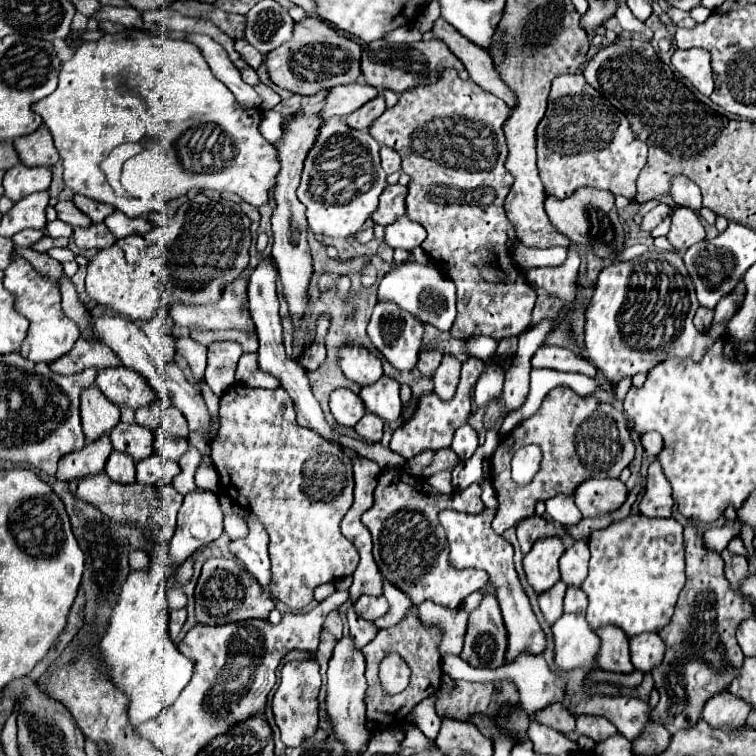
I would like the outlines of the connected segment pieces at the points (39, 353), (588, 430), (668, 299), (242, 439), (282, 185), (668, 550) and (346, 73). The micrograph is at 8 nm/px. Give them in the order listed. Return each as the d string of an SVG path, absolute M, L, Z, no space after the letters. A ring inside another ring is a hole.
M15 256L13 262L5 270L5 288L15 296L17 300L17 310L29 318L29 334L21 344L21 356L31 360L31 362L55 362L63 354L67 354L73 344L81 338L79 326L67 318L61 310L61 294L57 290L57 282L51 280L49 276L43 276L33 270L33 266L21 258Z
M553 388L541 408L519 426L515 426L505 438L501 438L497 452L491 456L491 484L499 500L499 510L493 520L493 530L503 534L523 518L535 514L535 504L545 502L557 494L573 496L575 488L589 478L619 478L619 474L631 464L635 456L635 444L629 432L629 422L623 412L615 408L599 412L599 400L595 396L581 398L571 388ZM537 444L541 448L541 468L535 478L521 486L511 478L511 456L517 448Z
M649 250L639 258L633 258L623 264L607 266L597 280L595 296L585 314L585 350L591 356L593 366L607 378L607 382L617 384L625 374L639 374L651 370L655 364L669 358L691 358L698 363L707 348L719 337L728 333L727 326L715 324L706 334L699 334L693 326L693 316L697 310L697 296L693 282L687 274L681 254Z
M237 384L221 396L217 418L219 436L211 444L211 460L219 474L221 492L235 506L257 514L269 534L271 596L289 608L305 608L317 586L351 576L359 564L357 548L339 530L339 522L353 502L353 464L341 454L339 446L331 446L331 442L313 434L313 430L305 430L297 424L293 402L289 402L289 396L281 388L251 390Z
M295 114L283 124L283 136L279 142L273 146L277 148L277 158L281 164L281 170L277 172L277 182L273 188L273 198L275 198L275 208L271 216L273 224L273 260L279 270L279 278L283 282L283 294L291 310L293 324L301 320L309 300L307 300L307 286L311 280L311 254L309 254L309 244L307 244L307 220L305 220L305 206L299 202L295 190L299 186L303 162L307 158L307 152L311 146L317 142L319 128L323 124L323 118L319 114L305 116L305 114Z
M643 514L627 516L603 530L595 530L589 536L589 576L581 584L589 598L587 622L595 630L599 626L619 626L627 636L637 636L643 632L657 632L661 626L669 624L677 594L685 584L685 550L683 550L683 526L677 520L645 518Z
M303 18L293 26L293 38L271 50L265 58L269 78L275 86L291 94L317 94L337 84L351 84L361 76L361 46L353 38L345 38L319 18Z

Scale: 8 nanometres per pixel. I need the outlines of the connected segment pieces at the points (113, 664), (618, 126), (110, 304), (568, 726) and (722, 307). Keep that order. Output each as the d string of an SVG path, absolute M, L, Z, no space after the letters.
M155 542L151 556L147 570L133 570L125 578L109 618L107 634L101 640L103 666L109 670L115 686L129 696L131 726L155 718L163 708L173 704L193 672L193 662L189 662L169 638L169 604L165 596L165 582L171 576L169 554L163 544Z
M561 74L553 80L549 92L549 108L537 126L537 166L545 192L557 198L567 198L581 186L593 186L621 194L625 198L635 196L635 180L647 162L647 144L641 142L625 118L623 112L613 108L595 88L591 88L581 74Z
M203 192L193 200L185 202L173 218L171 224L157 226L149 234L129 236L117 240L109 250L101 250L87 264L87 294L93 302L103 304L117 314L127 316L129 320L149 320L161 310L167 302L185 302L185 304L207 304L217 302L227 284L231 284L249 264L249 246L251 246L251 220L235 202L213 202Z
M563 704L547 706L545 710L537 712L537 722L551 726L559 732L573 732L575 730L575 718L569 714L569 710Z
M739 282L739 286L735 286L735 290L729 298L721 298L721 302L717 304L717 310L715 310L715 322L731 320L731 316L737 310L737 302L743 300L743 292L745 292L745 286L743 286L743 282Z

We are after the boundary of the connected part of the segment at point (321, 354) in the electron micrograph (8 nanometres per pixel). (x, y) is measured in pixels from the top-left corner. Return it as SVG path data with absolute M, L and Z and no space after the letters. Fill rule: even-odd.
M315 344L309 348L303 348L301 356L297 358L297 362L301 366L305 366L305 370L317 370L325 360L327 360L327 350L321 346L315 346Z

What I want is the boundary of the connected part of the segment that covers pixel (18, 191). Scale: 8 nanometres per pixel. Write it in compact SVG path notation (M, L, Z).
M23 164L13 166L5 172L3 188L5 196L13 202L25 198L27 194L47 190L51 184L51 170L49 168L27 168Z

